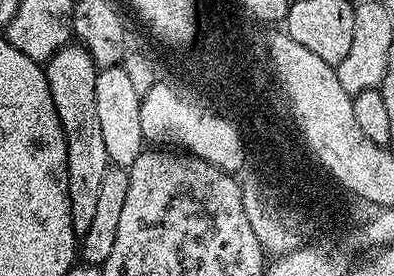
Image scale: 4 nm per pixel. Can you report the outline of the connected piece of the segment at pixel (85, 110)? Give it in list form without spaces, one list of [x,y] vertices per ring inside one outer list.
[[[82,44],[63,46],[45,63],[49,92],[61,120],[61,128],[67,145],[67,187],[69,188],[69,220],[75,229],[76,239],[82,240],[85,232],[93,224],[93,215],[97,212],[97,200],[101,196],[101,180],[105,176],[109,159],[105,152],[103,126],[97,120],[97,76],[99,70],[90,52]]]

